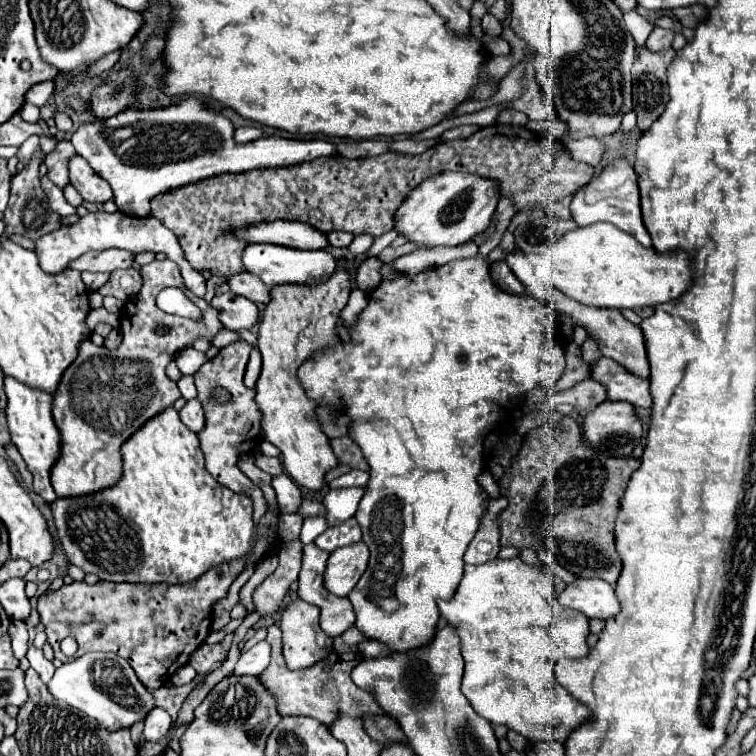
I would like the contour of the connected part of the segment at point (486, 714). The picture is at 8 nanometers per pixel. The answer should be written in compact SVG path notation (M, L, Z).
M519 557L517 559L493 559L481 565L465 565L465 575L455 591L455 595L449 601L441 601L441 617L453 625L461 637L461 653L465 659L465 675L463 675L463 685L461 691L463 695L469 699L471 707L475 709L477 715L481 715L483 719L487 719L491 725L505 725L507 729L523 735L527 741L553 741L553 743L565 743L569 733L573 729L577 729L579 725L587 723L591 719L591 711L579 703L577 699L573 699L555 679L555 665L559 659L567 657L567 659L581 659L585 655L589 655L589 645L587 645L587 635L589 635L589 619L585 615L581 615L579 611L569 611L565 607L559 605L557 601L557 591L551 583L551 575L541 571L539 567L531 567L527 563L523 563Z

